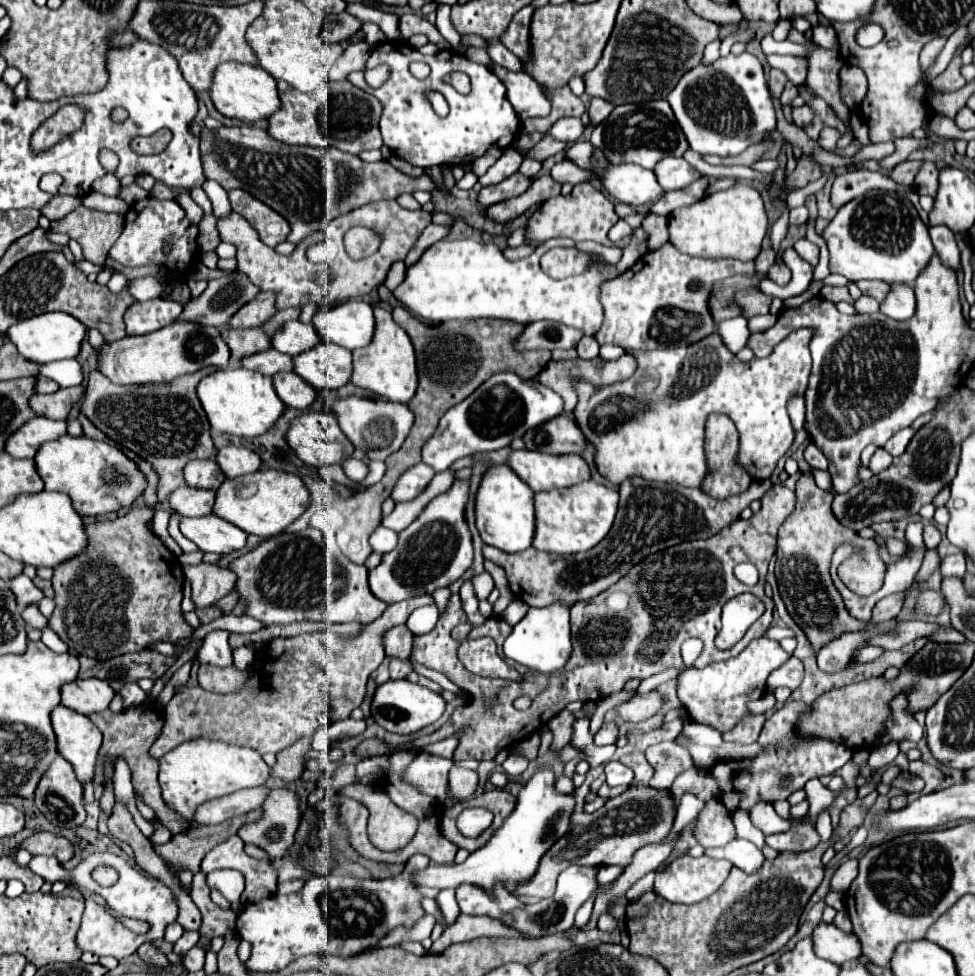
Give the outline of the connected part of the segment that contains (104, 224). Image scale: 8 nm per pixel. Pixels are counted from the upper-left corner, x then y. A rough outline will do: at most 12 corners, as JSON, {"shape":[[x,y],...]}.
{"shape":[[80,205],[50,229],[104,265],[122,233],[122,215]]}

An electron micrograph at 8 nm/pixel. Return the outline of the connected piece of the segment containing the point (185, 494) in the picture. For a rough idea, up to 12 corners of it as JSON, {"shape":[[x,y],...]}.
{"shape":[[182,485],[168,505],[184,517],[210,515],[214,491]]}

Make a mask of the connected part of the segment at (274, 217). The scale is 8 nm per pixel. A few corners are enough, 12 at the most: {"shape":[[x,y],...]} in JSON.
{"shape":[[242,189],[228,191],[232,211],[258,231],[262,243],[286,241],[290,225]]}

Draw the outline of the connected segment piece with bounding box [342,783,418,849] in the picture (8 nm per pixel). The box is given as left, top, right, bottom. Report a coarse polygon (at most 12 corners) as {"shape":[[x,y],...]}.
{"shape":[[356,783],[342,793],[366,803],[368,837],[378,849],[400,849],[418,821],[384,797]]}

